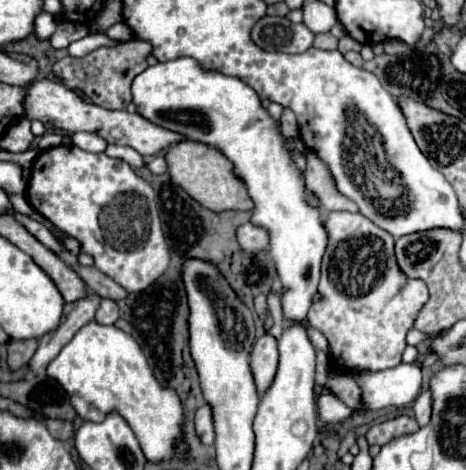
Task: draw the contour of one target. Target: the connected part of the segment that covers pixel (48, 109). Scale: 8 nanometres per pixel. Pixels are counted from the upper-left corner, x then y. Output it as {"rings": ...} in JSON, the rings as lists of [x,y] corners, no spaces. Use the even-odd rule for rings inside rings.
{"rings":[[[37,79],[27,87],[25,115],[27,119],[39,119],[43,123],[51,123],[53,127],[69,135],[75,131],[97,133],[107,143],[129,145],[141,155],[157,155],[161,149],[169,149],[171,145],[185,141],[185,135],[177,135],[175,131],[165,131],[165,127],[157,127],[155,123],[143,119],[139,113],[131,115],[127,111],[109,111],[105,107],[97,107],[95,103],[89,103],[83,97],[79,97],[75,91],[67,89],[63,83],[49,79]]]}

